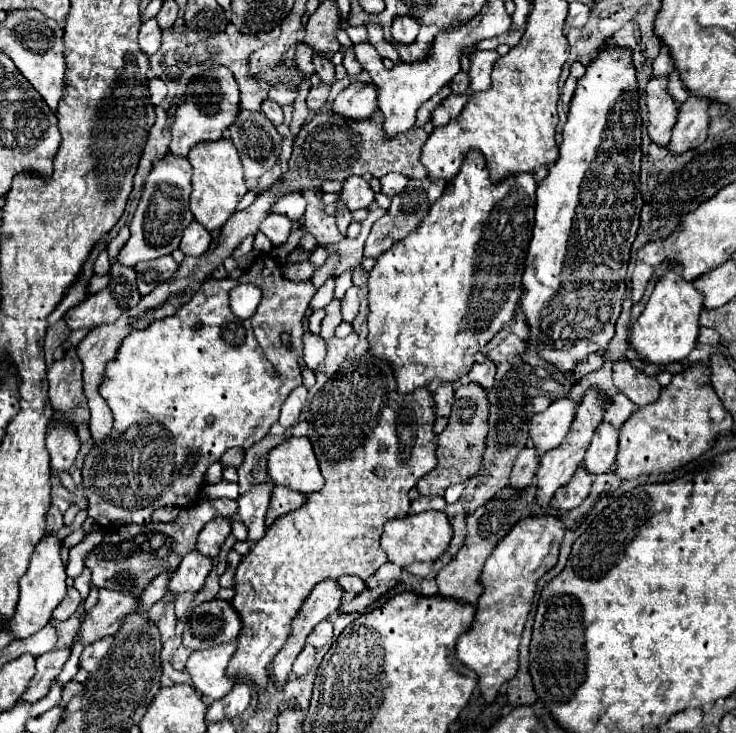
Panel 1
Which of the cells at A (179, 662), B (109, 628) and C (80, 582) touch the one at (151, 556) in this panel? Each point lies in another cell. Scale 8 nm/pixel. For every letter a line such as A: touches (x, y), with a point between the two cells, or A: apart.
A: apart
B: touches (119, 590)
C: touches (90, 572)

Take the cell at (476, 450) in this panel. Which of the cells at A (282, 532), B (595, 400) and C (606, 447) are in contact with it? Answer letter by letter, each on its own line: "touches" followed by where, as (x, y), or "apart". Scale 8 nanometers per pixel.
A: touches (435, 466)
B: apart
C: apart

